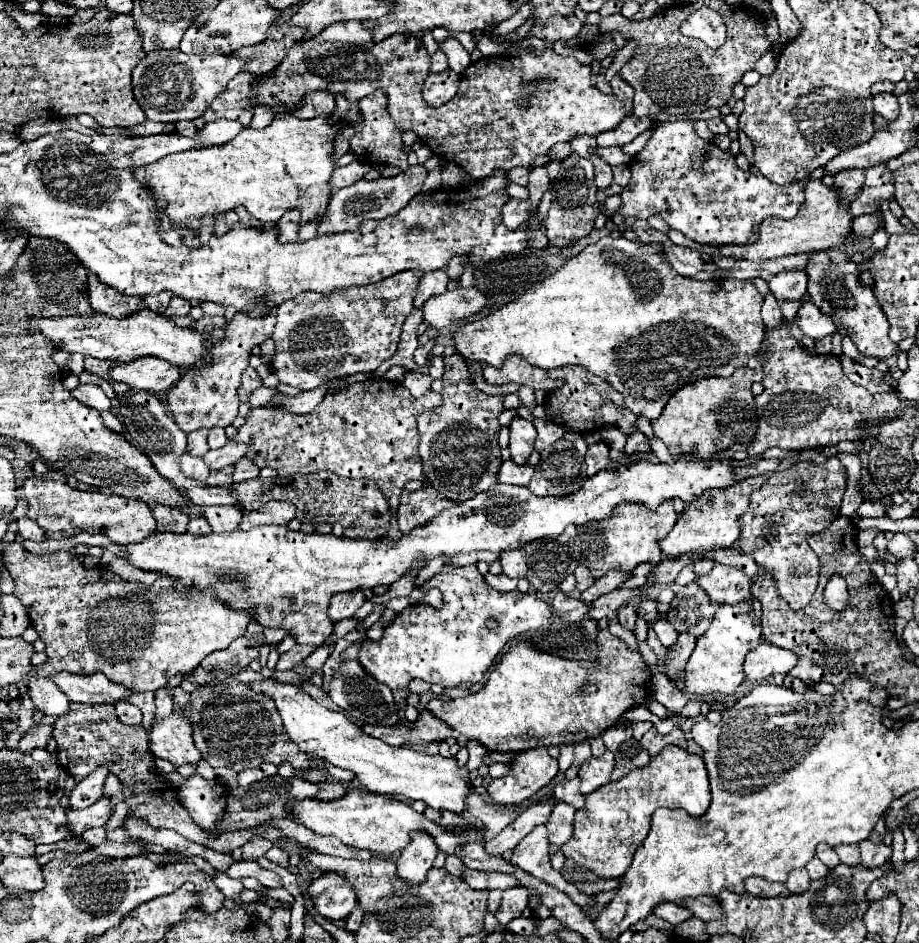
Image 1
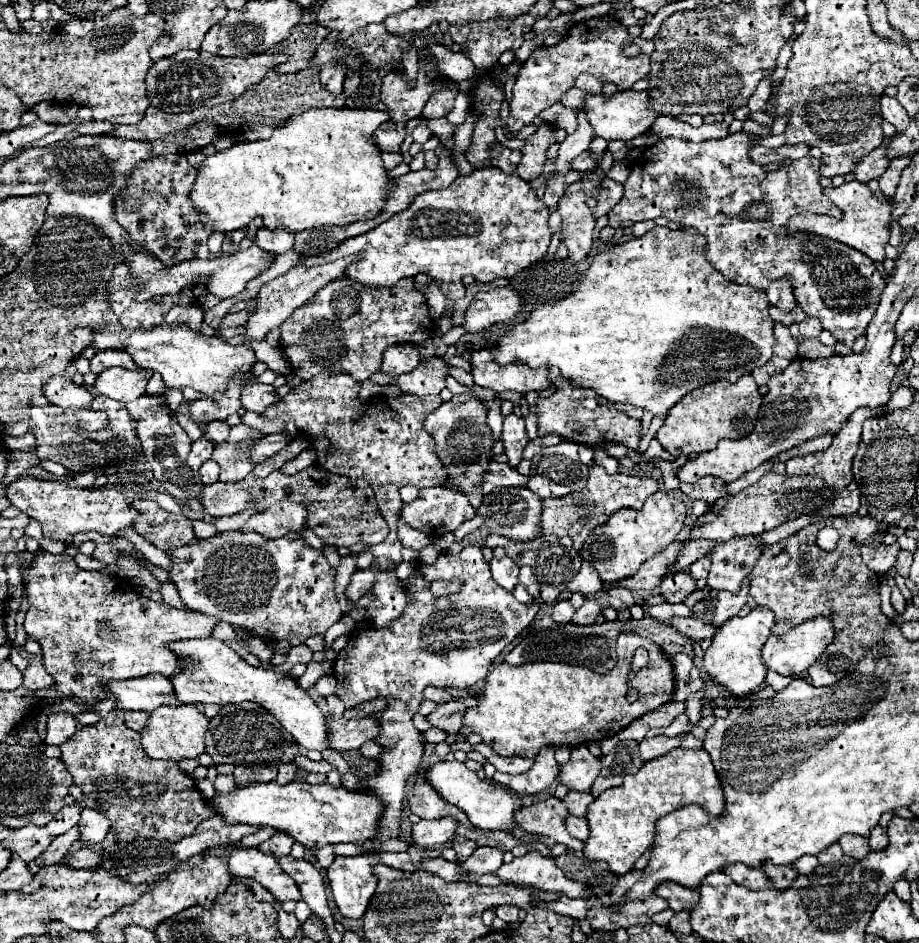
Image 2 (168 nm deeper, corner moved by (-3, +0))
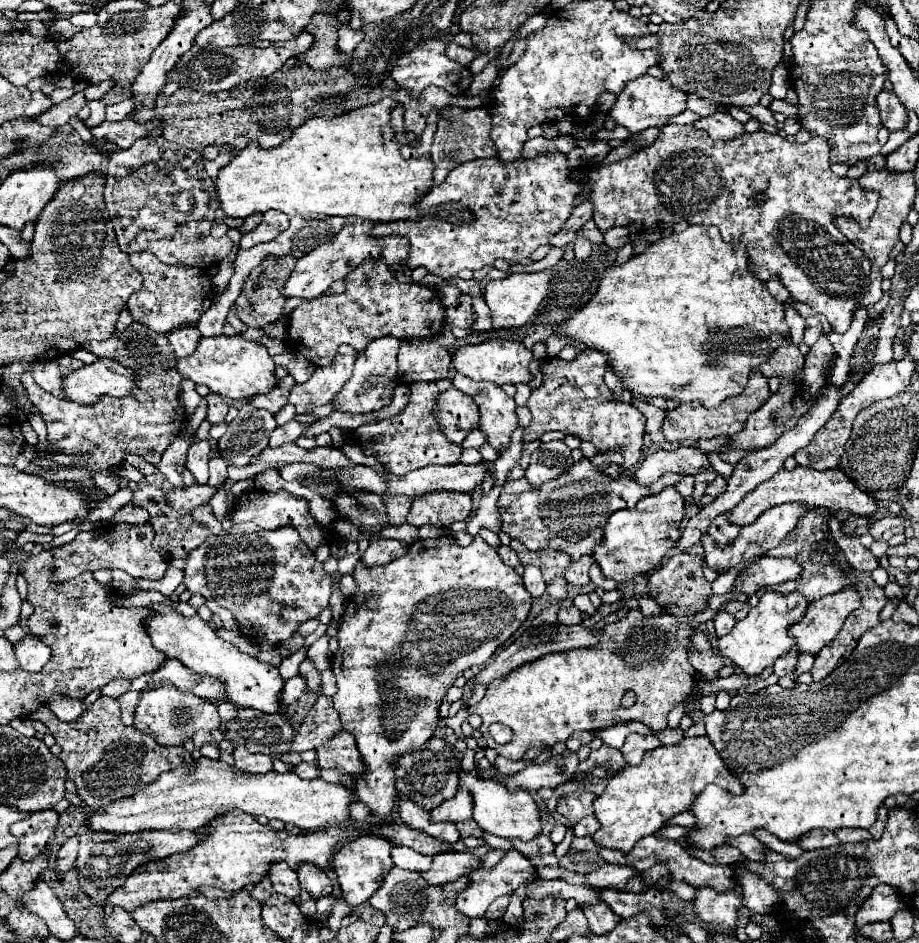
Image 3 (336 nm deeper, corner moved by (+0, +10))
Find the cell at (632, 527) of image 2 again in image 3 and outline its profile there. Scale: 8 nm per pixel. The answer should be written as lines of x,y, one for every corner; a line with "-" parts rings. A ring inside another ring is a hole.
669,486
663,488
663,492
659,492
657,496
651,496
651,500
653,502
645,500
643,508
639,506
639,510
621,510
609,516
603,538
593,552
593,558
601,566
605,578
611,578
615,582
627,582
633,580
637,574
657,568
663,556
673,548
675,540
679,538
679,524
685,516
683,496
673,486

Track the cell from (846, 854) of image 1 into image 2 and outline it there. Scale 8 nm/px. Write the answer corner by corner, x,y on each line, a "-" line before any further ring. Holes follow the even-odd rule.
844,834
844,836
840,836
838,842
840,842
844,854
852,856
852,858
864,858
872,850
868,844
868,838
856,836
856,834

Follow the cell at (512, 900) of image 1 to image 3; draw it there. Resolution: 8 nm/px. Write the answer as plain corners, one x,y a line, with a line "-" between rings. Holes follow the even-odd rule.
501,896
501,898
497,898
497,900
487,908
485,918
487,918
487,920
499,920
499,918
503,916
503,912
507,910
509,900
511,900
511,896

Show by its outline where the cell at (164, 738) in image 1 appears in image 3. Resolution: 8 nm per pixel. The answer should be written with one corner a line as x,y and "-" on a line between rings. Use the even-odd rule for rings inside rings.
161,682
153,690
143,690
141,702
135,712
135,728
143,734
149,734
155,738
161,746
179,746
187,738
193,738
199,730
215,730
219,728
221,720
217,714
217,706
205,698
199,698
189,692
179,692
173,684

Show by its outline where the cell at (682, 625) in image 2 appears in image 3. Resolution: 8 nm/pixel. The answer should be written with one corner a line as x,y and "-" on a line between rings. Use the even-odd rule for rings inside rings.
717,612
715,618
713,618
713,624
715,624
715,632
717,632
719,636
725,636
725,634
731,632
731,628
735,626
735,618
733,618
733,614
729,614
729,612

